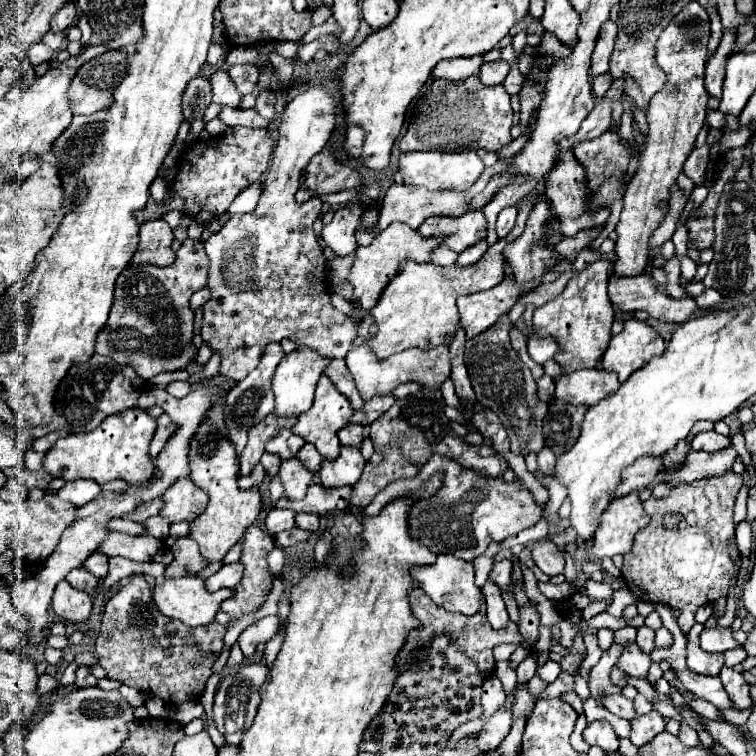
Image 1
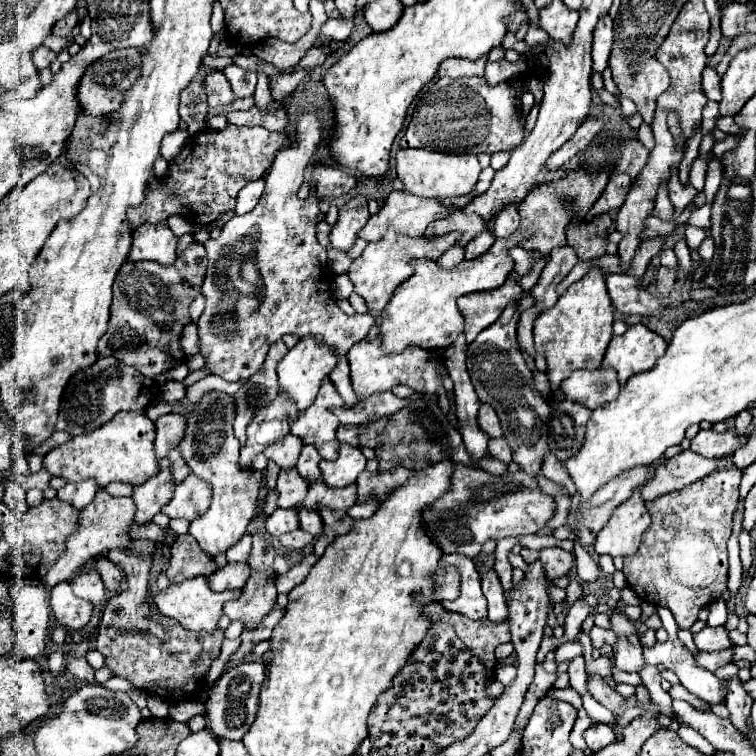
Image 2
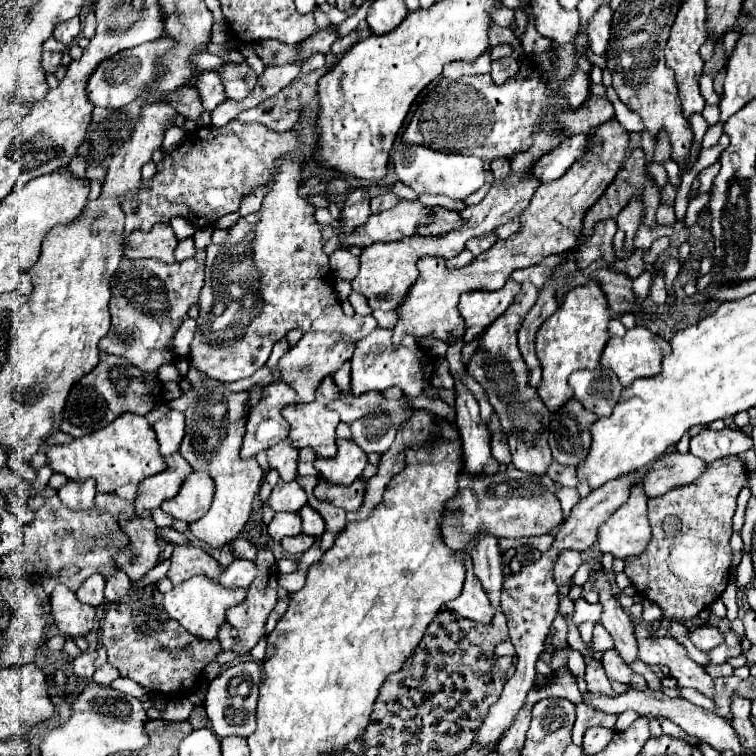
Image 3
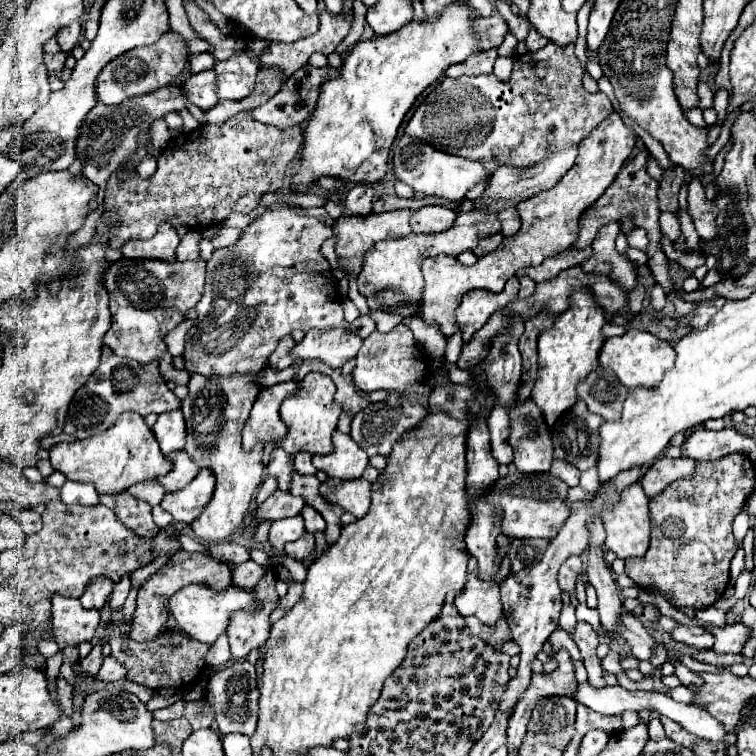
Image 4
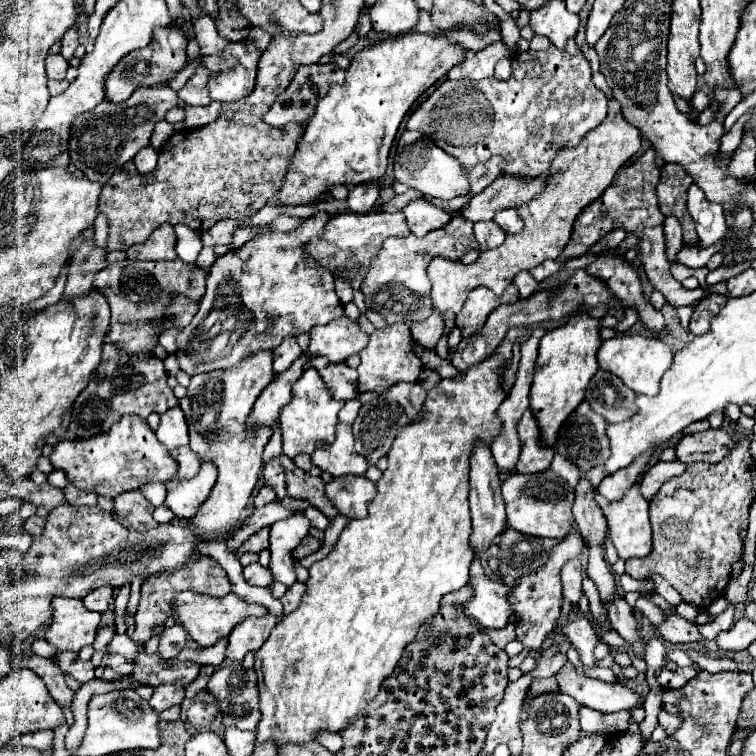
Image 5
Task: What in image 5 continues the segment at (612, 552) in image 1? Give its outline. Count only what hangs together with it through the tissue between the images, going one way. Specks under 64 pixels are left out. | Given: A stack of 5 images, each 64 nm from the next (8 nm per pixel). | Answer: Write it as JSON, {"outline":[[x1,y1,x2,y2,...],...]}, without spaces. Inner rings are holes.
{"outline":[[632,486,622,500,618,502,606,502,604,497,596,490,594,499,600,508,604,510,604,516,608,520,608,530,610,530,610,538,612,538,612,544,618,552,618,556,622,560,628,560,628,558,644,558,652,552,652,528,650,528,650,520,648,520,648,502,642,498,638,486]]}

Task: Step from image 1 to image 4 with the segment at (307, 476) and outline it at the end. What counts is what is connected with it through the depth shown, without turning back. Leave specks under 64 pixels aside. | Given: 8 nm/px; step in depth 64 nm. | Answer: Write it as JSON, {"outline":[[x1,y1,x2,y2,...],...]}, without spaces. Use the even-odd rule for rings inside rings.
{"outline":[[276,492,272,494,264,504,260,504,256,508,256,522,264,522,264,520,280,520,280,518,288,518,288,516,296,516,300,514,304,506,304,500,288,494,288,492]]}

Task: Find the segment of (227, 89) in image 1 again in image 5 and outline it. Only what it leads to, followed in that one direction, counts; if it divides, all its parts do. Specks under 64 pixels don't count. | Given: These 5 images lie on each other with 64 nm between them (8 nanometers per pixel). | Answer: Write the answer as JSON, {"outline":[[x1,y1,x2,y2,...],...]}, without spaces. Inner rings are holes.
{"outline":[[200,66,192,74,192,78,186,82,186,86,182,90,178,90,178,98,182,102,186,102,188,106,208,106,210,96,208,96,206,84,208,84,208,70,204,66]]}

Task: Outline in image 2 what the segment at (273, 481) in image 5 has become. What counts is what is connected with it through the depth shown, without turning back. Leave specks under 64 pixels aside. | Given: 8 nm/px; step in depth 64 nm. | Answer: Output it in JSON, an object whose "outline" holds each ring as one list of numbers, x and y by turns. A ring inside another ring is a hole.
{"outline":[[290,434,284,442,278,442,278,444,270,446,270,448,266,448,264,454,266,454,268,460,276,462,280,466,280,470,292,470,292,468,296,468,300,448,302,448,300,438]]}

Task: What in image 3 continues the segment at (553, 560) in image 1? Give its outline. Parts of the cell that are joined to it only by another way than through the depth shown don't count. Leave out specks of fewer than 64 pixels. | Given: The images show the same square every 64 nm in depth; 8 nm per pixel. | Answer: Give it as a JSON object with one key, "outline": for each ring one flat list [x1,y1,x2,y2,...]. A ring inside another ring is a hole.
{"outline":[[562,552,560,558,556,560,554,564,554,578,556,578,556,584,558,586,572,586,572,576,574,572,580,568,582,564,582,558,580,558,580,552]]}

